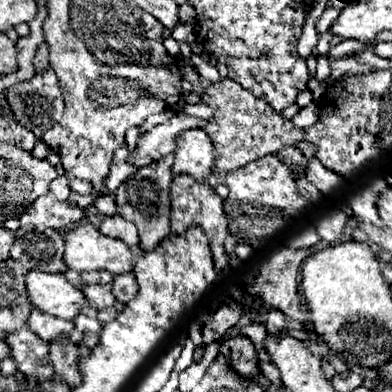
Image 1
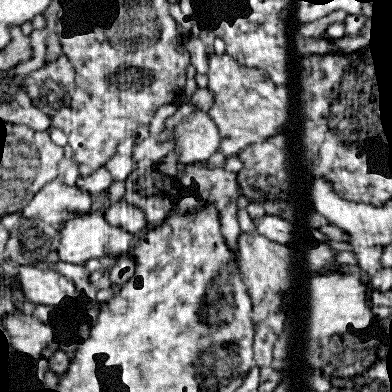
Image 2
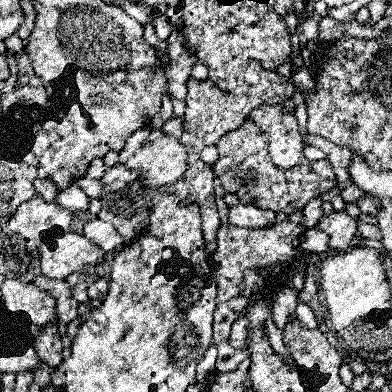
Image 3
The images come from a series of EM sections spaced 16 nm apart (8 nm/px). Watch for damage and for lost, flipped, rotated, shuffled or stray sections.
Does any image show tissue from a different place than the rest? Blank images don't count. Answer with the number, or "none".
none

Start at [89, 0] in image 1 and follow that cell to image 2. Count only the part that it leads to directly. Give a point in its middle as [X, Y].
[132, 59]

